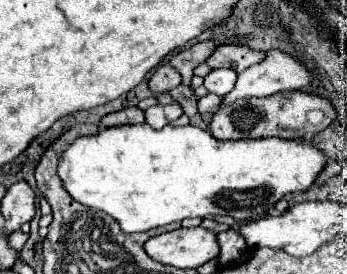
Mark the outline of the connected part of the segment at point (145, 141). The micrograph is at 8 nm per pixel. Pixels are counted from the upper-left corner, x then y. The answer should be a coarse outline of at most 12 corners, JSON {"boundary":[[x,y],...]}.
{"boundary":[[185,125],[99,129],[69,195],[123,233],[263,217],[327,155]]}

